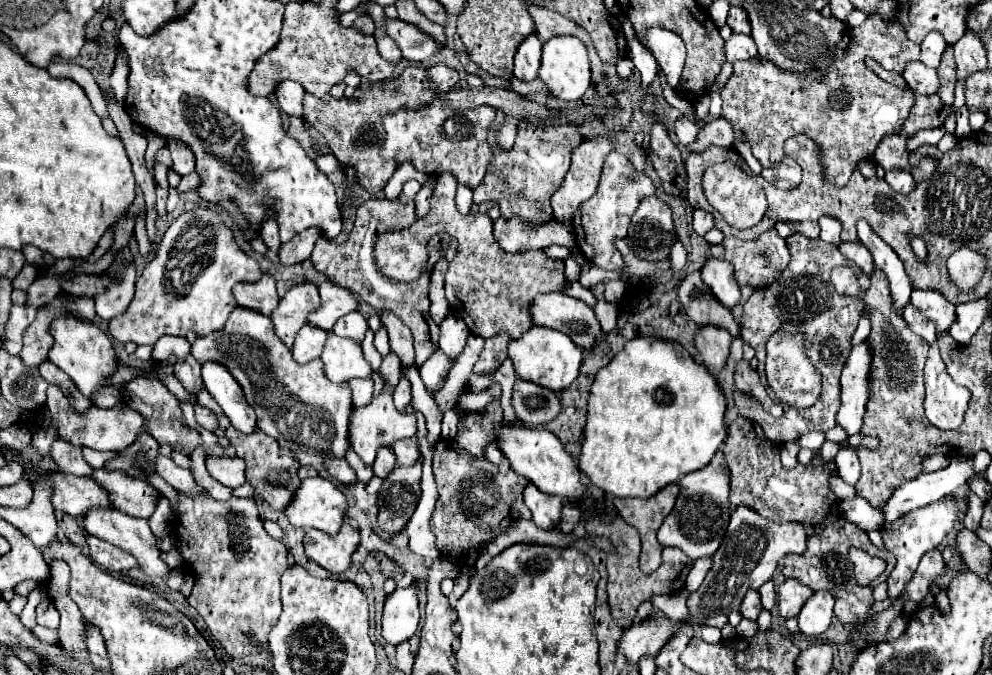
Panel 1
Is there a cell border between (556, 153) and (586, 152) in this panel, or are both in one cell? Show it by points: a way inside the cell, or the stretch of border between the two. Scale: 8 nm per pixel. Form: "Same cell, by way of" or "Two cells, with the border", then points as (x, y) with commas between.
Two cells, with the border (553, 220), (552, 196), (556, 190), (560, 189), (568, 173), (571, 165), (572, 150), (574, 150), (575, 145), (579, 145), (583, 140)

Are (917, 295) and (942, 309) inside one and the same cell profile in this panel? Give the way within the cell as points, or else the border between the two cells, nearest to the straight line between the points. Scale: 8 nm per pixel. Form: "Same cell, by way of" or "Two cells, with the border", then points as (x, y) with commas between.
Same cell, by way of (930, 300)

